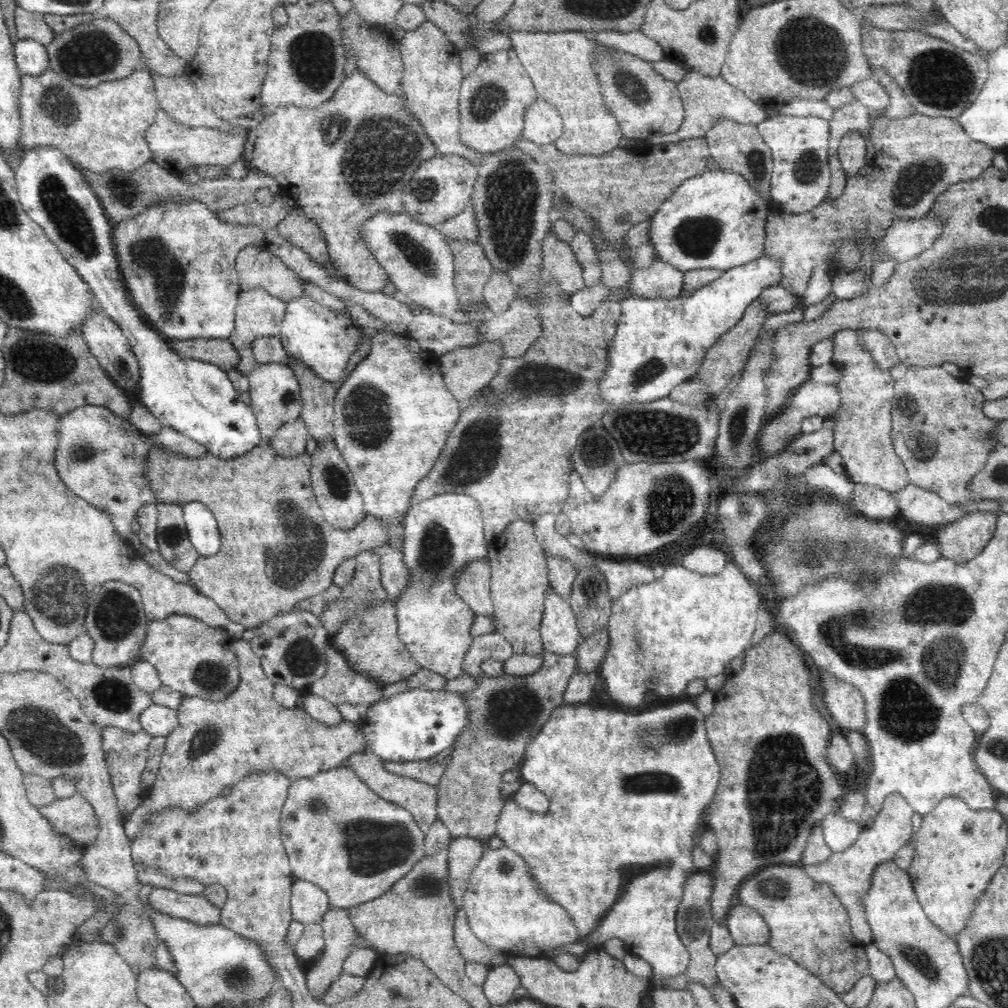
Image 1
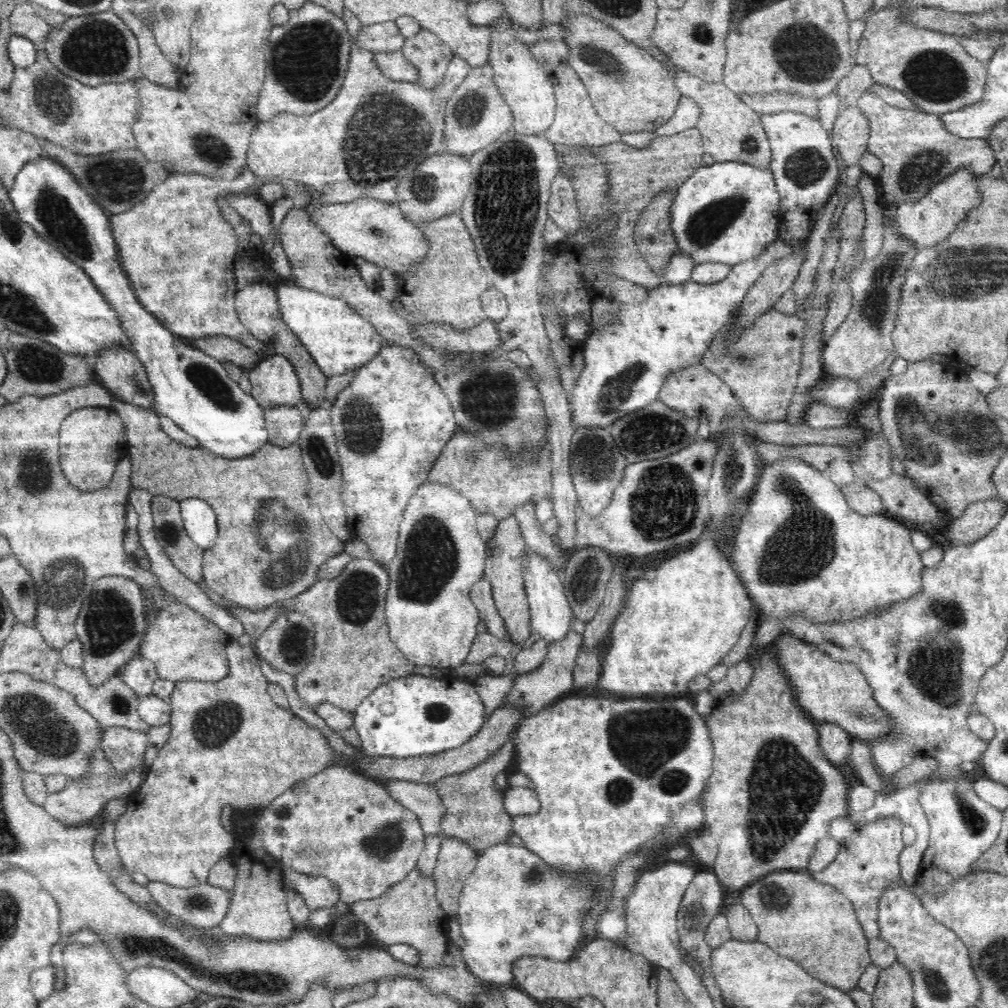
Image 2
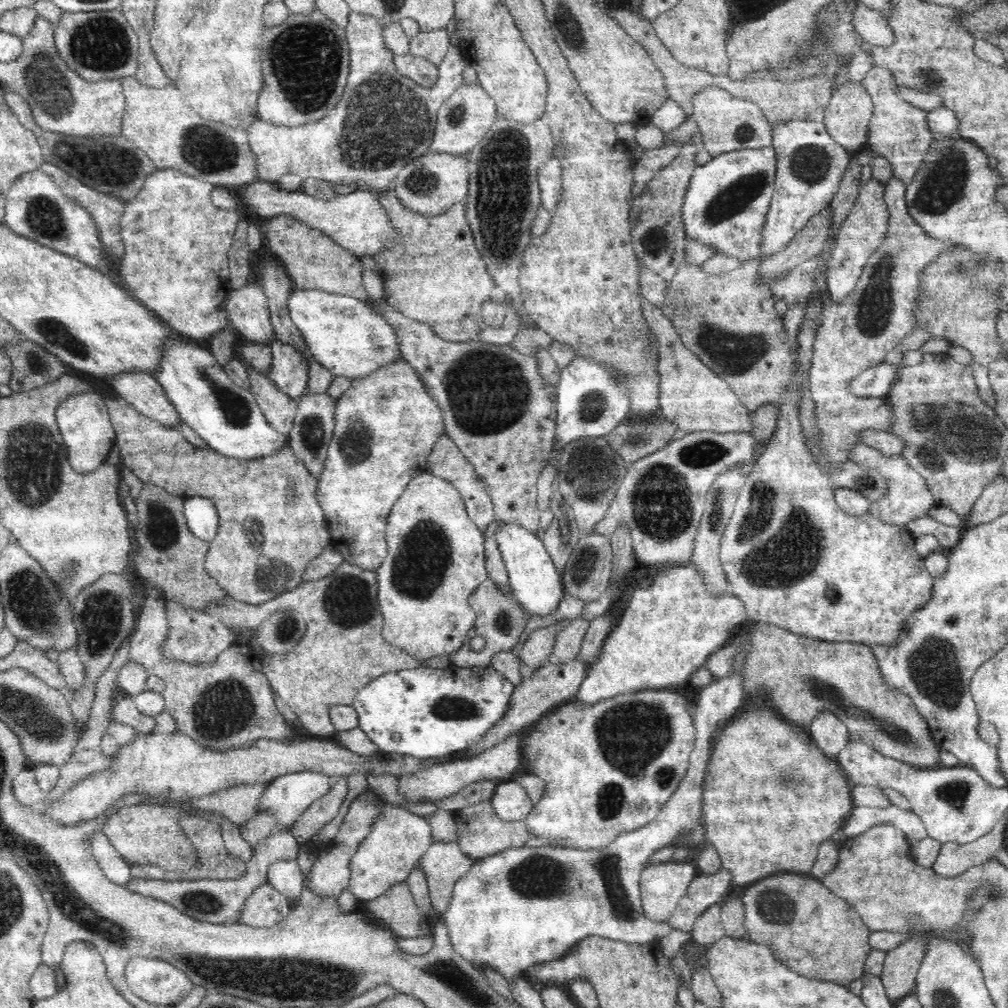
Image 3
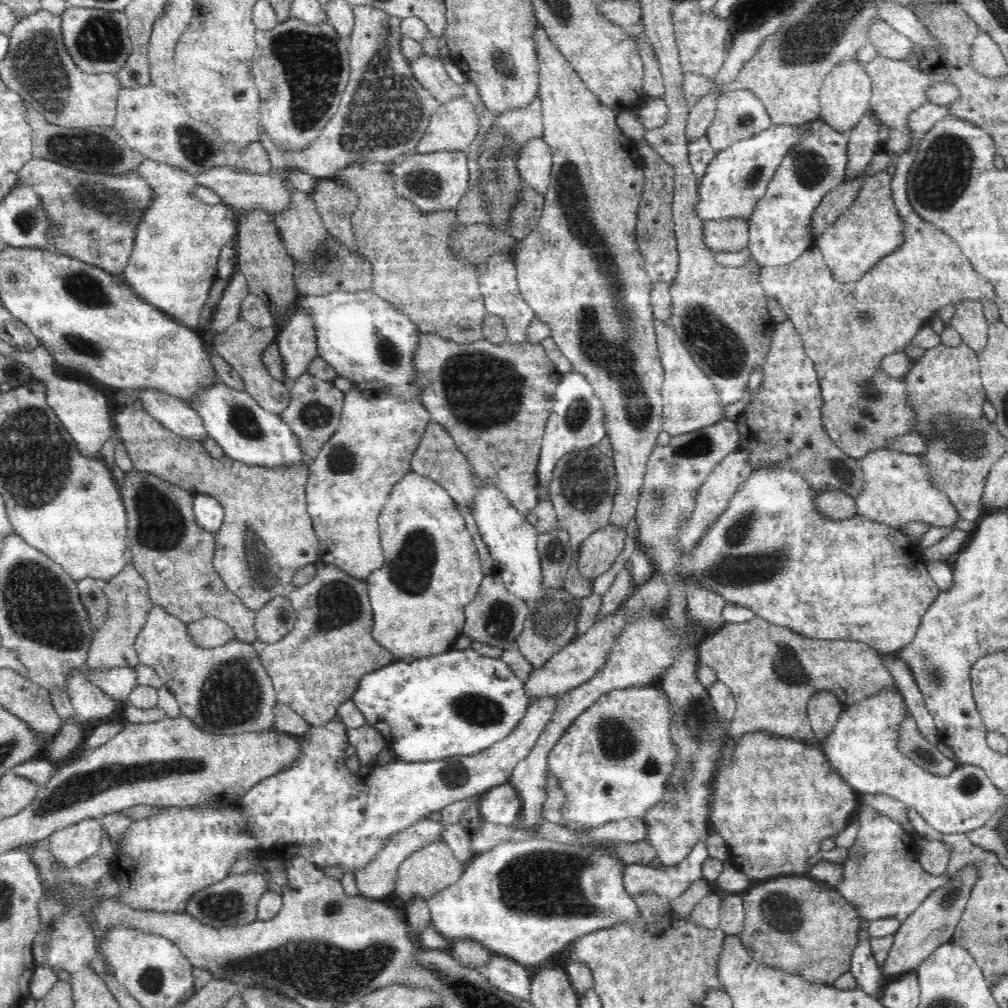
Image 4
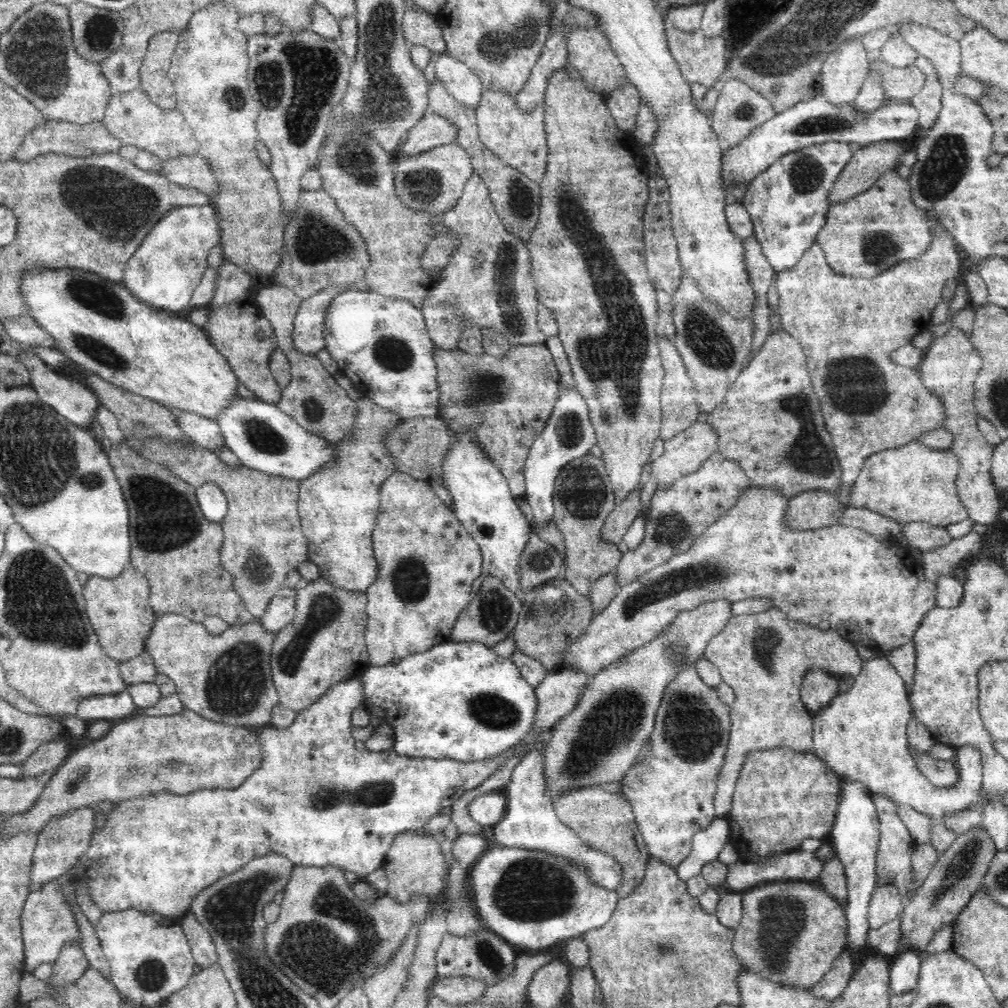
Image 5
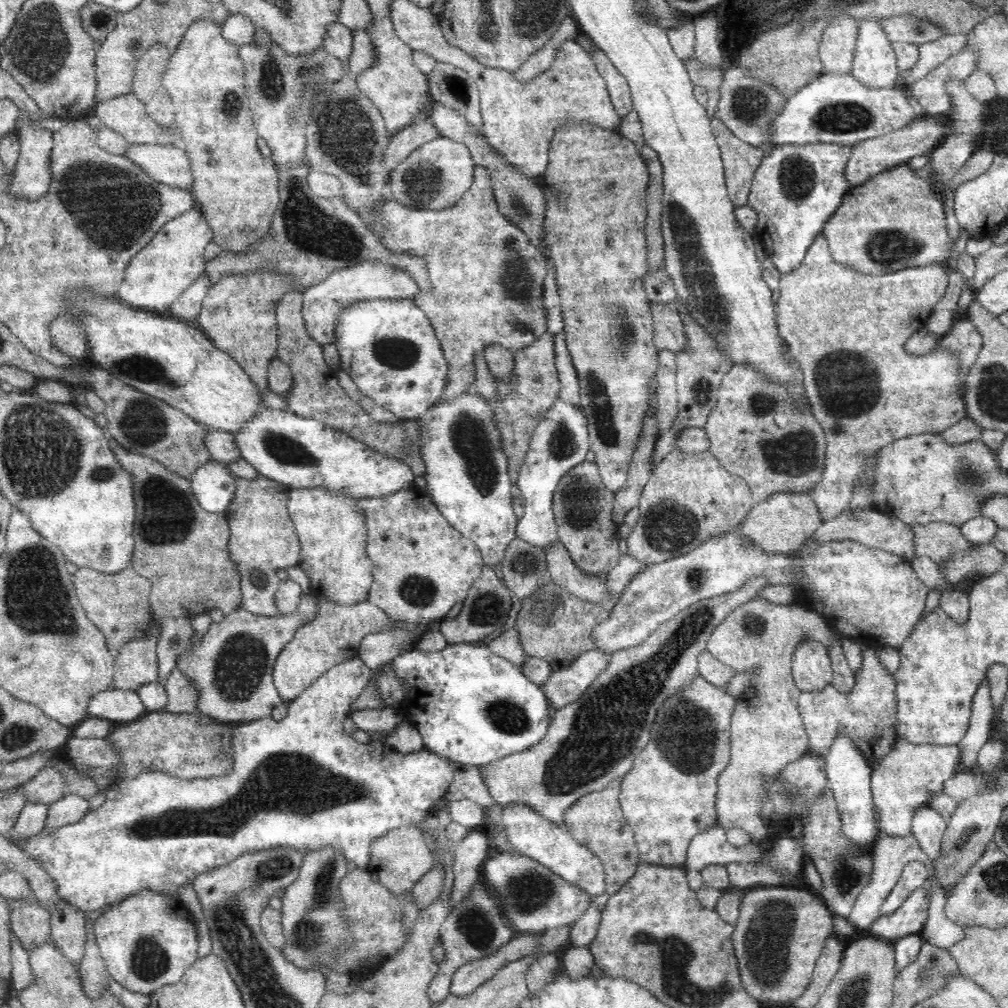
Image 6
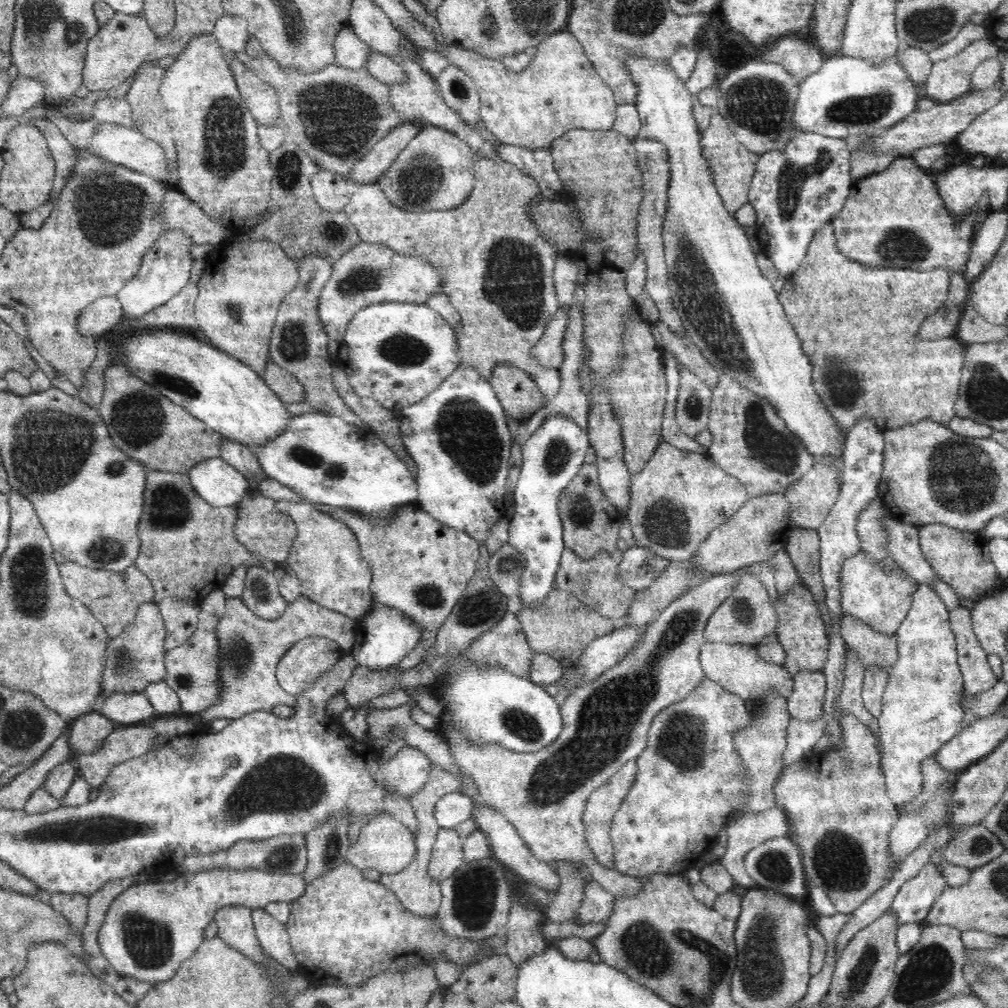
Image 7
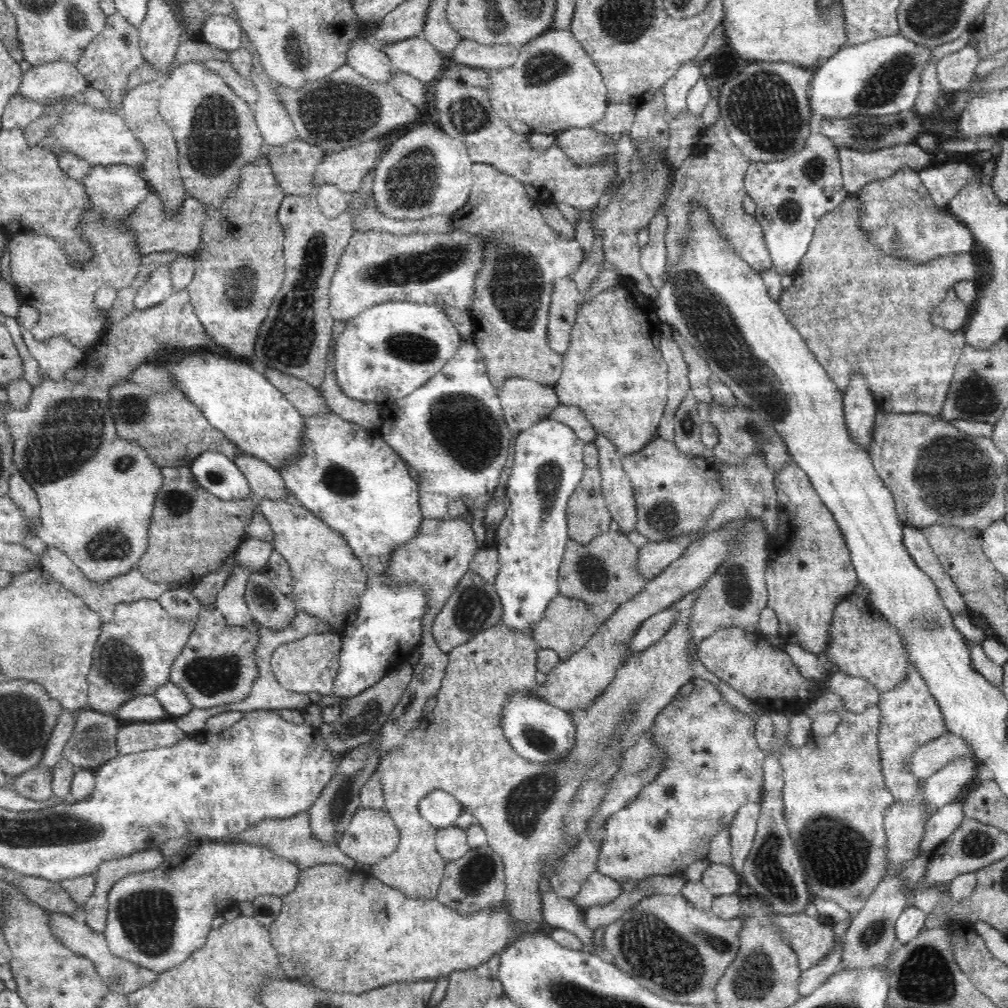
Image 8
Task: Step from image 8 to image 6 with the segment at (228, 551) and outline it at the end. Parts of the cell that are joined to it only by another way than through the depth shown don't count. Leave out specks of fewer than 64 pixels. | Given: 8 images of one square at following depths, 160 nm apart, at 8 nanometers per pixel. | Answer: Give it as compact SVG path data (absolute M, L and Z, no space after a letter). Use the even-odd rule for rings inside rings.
M95 414L94 423L100 427L105 433L105 437L108 439L110 448L115 454L117 461L122 465L122 468L126 472L130 473L132 482L133 482L133 497L135 500L135 510L136 510L136 522L134 522L134 534L135 538L135 547L133 548L131 566L135 568L135 571L151 581L151 591L149 594L149 603L151 610L154 614L155 619L164 619L171 616L172 618L180 618L180 616L187 616L188 618L193 618L198 616L198 614L210 613L214 609L221 610L225 616L228 616L230 612L238 610L241 608L241 574L237 569L237 565L233 560L230 560L228 552L228 543L230 538L230 529L229 522L227 518L227 513L208 513L201 507L199 500L196 498L196 495L193 493L191 482L186 477L180 476L178 473L170 472L161 462L150 458L149 456L139 455L130 451L127 451L126 448L122 447L122 444L118 443L107 430L107 418L105 414Z

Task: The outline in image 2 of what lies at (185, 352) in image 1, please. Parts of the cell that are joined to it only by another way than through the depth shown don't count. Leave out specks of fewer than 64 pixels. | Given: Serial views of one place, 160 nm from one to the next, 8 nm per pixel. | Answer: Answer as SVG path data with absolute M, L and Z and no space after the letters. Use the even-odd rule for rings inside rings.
M224 335L191 339L187 342L208 356L214 357L218 362L233 362L245 369L253 368L265 358L264 354L254 352L250 347L244 346L239 340L231 339Z

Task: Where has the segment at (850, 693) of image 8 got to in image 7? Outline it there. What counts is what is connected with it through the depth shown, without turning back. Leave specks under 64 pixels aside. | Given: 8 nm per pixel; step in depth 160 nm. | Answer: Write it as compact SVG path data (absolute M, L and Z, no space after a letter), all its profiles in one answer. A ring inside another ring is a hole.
M874 665L871 669L865 670L864 682L862 682L862 700L866 710L876 719L882 714L883 694L888 680L888 669L882 669L882 667Z

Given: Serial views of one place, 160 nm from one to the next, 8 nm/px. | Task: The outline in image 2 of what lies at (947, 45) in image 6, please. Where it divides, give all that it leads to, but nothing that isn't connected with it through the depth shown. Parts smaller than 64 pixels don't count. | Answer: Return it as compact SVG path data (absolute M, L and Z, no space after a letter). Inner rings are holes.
M869 88L857 100L857 107L867 116L870 134L867 151L883 162L882 172L875 178L880 202L902 204L918 202L934 184L967 166L974 174L982 175L992 170L996 155L990 143L982 138L963 139L950 134L942 119L934 113L898 108L882 100Z

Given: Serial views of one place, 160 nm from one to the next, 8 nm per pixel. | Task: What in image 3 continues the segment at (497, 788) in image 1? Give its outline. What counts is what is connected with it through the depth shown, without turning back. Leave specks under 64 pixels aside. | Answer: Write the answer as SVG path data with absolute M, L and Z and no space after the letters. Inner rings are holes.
M581 615L570 624L557 632L553 651L548 657L547 664L566 664L577 658L590 621L582 619ZM491 804L474 805L471 809L456 811L453 815L457 826L459 848L470 859L480 860L508 848L524 846L526 840L532 837L524 820L506 822L498 818Z

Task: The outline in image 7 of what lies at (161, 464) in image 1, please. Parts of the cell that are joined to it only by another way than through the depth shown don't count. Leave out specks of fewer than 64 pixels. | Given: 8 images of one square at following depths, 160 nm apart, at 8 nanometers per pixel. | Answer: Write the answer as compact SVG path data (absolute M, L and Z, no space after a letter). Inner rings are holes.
M251 489L236 505L238 520L234 525L236 540L243 544L255 556L265 556L272 561L286 561L292 542L296 536L296 527L290 516L283 515L276 508L276 501L262 496L257 490ZM260 566L247 570L241 599L256 616L268 620L282 616L289 605L279 593L277 578Z

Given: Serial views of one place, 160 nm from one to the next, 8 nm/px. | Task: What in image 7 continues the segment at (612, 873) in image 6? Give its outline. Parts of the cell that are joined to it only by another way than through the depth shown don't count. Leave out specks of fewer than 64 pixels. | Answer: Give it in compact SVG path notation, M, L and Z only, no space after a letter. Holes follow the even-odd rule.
M632 760L618 769L618 772L610 778L609 783L598 788L595 792L590 794L590 797L586 799L585 811L582 815L583 825L586 833L586 842L588 849L596 856L598 864L609 868L610 870L616 870L615 863L615 851L614 845L610 840L610 830L612 830L612 822L616 812L618 812L624 797L630 792L634 780L636 780L637 773L637 761Z

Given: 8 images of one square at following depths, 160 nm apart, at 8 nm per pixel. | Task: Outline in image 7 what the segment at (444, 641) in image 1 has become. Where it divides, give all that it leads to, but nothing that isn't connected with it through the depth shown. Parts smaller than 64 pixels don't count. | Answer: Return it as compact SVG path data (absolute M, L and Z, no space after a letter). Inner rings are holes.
M417 500L402 505L392 518L375 525L347 508L313 505L350 527L356 535L363 560L372 571L374 601L405 612L414 622L422 624L422 630L438 632L476 572L480 558L479 542L469 534L434 519L420 508Z

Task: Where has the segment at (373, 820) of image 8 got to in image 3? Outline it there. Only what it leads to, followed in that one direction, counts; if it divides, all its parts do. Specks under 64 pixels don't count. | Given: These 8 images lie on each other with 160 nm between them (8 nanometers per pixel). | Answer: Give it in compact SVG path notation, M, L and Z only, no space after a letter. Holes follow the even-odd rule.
M433 841L428 852L418 862L426 874L432 906L442 917L450 906L456 882L462 878L476 860L470 859L459 848L458 842Z

